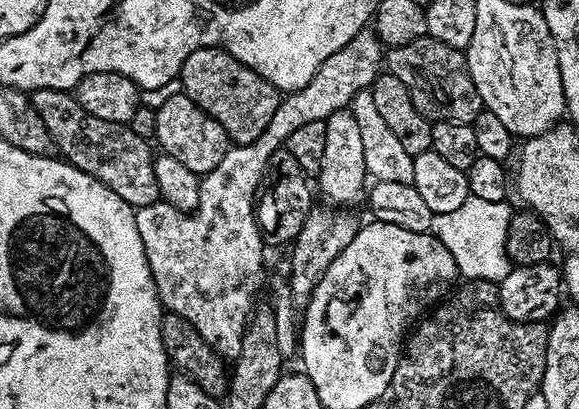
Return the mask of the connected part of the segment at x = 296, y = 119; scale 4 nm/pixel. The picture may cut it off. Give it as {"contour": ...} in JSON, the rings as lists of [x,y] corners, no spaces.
{"contour":[[[366,30],[349,36],[347,46],[343,46],[343,50],[335,50],[335,54],[331,54],[331,58],[327,58],[327,62],[323,62],[323,66],[315,70],[315,78],[311,78],[307,86],[288,93],[282,99],[279,110],[275,110],[271,122],[267,122],[267,130],[259,134],[253,144],[230,147],[223,162],[219,162],[215,170],[200,177],[199,198],[192,214],[180,212],[175,206],[164,202],[136,209],[139,238],[143,238],[143,250],[147,254],[162,309],[187,318],[187,322],[191,322],[191,326],[195,326],[202,338],[226,361],[233,362],[239,354],[243,334],[255,308],[253,299],[256,298],[257,287],[261,284],[261,263],[265,260],[266,245],[263,243],[263,233],[257,226],[255,201],[267,166],[271,162],[271,154],[275,154],[291,138],[291,134],[299,130],[299,126],[307,126],[307,122],[326,121],[331,114],[346,111],[352,105],[355,94],[366,91],[377,79],[382,68],[383,45],[377,39],[376,32]]]}

